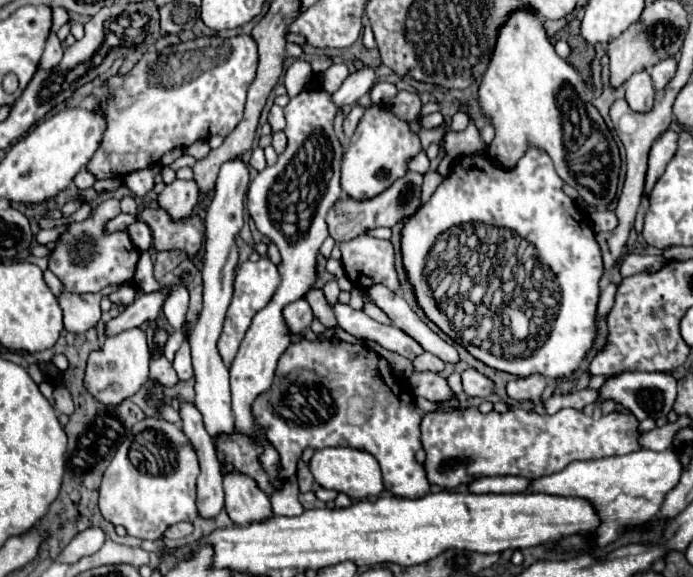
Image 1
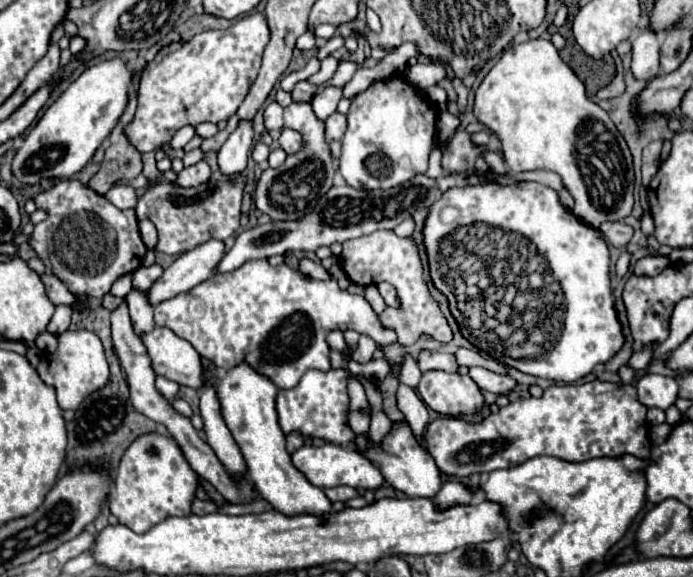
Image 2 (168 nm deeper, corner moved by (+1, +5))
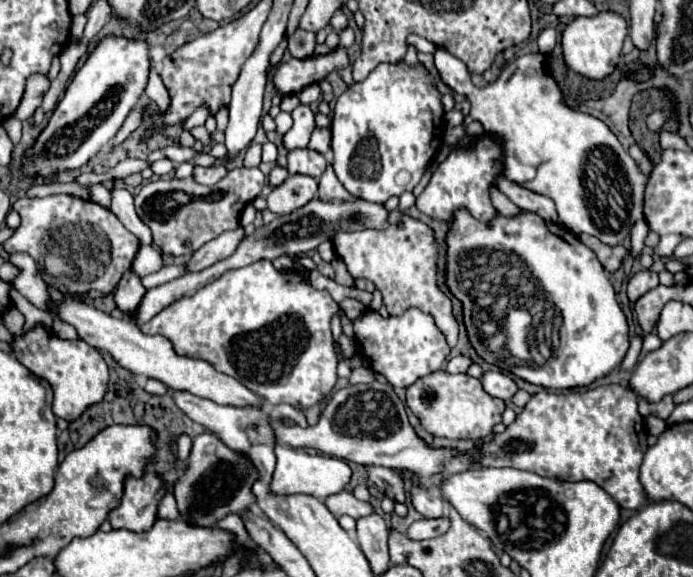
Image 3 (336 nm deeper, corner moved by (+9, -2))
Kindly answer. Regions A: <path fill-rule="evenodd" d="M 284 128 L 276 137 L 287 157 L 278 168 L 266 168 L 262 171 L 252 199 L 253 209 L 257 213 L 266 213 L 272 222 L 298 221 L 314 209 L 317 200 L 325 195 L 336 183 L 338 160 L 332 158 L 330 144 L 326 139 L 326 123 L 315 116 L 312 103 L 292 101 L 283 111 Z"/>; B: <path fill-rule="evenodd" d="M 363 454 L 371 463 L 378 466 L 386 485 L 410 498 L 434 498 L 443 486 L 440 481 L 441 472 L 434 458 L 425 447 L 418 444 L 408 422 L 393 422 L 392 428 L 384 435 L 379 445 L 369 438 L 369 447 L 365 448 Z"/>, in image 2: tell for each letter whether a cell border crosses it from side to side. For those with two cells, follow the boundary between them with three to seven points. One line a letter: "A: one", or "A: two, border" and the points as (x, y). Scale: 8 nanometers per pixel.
A: two, border (284, 128), (297, 130), (301, 137), (299, 149), (287, 156)
B: one

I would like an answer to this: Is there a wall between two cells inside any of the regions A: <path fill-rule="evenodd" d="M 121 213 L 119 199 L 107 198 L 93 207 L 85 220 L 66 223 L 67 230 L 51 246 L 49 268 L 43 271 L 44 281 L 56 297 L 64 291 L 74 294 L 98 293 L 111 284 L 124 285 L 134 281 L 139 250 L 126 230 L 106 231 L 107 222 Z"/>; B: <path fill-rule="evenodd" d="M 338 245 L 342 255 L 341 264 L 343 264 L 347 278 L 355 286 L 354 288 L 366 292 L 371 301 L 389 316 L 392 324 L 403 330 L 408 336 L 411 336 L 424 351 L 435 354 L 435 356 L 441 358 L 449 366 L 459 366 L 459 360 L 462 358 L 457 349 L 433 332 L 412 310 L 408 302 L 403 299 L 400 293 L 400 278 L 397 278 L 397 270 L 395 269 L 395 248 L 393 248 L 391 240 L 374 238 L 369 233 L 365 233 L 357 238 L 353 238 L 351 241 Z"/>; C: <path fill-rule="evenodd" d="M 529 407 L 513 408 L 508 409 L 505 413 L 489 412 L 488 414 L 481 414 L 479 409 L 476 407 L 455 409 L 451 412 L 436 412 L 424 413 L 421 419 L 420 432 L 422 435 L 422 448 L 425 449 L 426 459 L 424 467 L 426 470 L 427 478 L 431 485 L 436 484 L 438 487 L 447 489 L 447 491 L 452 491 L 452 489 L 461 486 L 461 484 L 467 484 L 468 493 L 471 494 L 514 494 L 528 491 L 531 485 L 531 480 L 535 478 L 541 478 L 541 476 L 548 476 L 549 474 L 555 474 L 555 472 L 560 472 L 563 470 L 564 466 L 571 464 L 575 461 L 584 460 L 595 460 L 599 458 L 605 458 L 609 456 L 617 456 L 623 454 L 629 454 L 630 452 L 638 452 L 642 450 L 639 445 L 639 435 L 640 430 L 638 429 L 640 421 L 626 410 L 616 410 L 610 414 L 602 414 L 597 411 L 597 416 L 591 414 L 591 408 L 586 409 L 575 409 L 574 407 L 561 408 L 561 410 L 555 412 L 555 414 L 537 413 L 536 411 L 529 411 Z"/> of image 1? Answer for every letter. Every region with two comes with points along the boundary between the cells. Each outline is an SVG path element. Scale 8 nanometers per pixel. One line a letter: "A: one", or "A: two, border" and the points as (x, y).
A: two, border (47, 269), (60, 281), (64, 290)
B: two, border (365, 291), (373, 284), (382, 284), (399, 293)
C: two, border (530, 481), (526, 477), (519, 475), (494, 475), (478, 477), (467, 485)

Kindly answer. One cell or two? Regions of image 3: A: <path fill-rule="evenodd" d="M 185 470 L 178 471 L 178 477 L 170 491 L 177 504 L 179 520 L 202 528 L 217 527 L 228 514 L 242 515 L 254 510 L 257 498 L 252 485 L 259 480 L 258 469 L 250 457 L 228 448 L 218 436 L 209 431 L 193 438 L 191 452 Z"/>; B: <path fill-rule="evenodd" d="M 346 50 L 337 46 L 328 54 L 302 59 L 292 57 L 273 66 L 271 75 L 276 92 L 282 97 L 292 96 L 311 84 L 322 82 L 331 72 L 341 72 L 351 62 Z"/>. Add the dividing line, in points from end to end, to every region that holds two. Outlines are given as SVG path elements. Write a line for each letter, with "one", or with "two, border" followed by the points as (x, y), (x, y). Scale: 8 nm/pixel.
A: one
B: one

